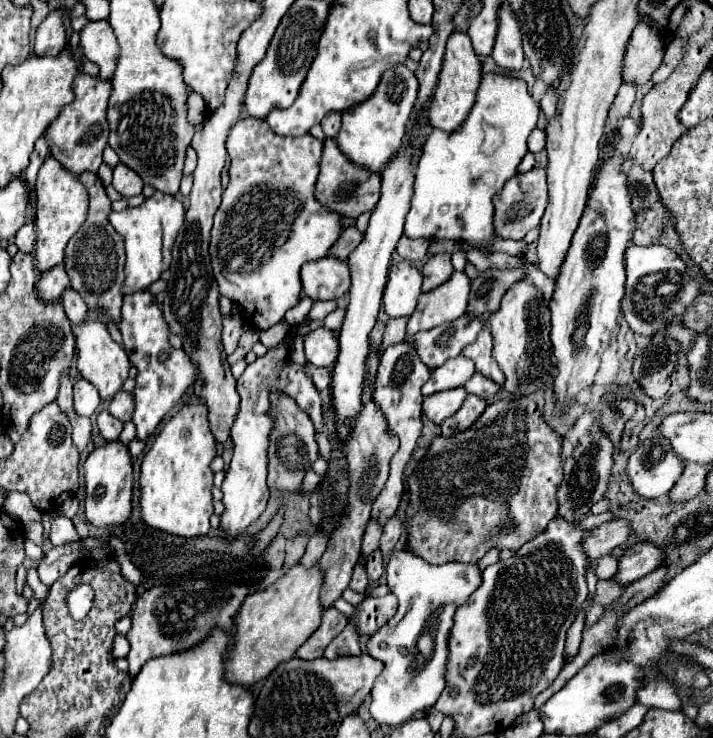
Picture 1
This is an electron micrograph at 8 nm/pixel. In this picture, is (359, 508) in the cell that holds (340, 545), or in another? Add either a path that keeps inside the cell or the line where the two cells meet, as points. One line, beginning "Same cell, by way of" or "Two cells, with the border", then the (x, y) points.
Same cell, by way of (352, 529)

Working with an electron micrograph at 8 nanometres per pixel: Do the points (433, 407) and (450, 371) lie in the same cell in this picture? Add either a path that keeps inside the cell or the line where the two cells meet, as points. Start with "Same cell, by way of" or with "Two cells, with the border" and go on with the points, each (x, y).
Two cells, with the border (424, 397), (435, 395), (440, 391), (445, 391), (455, 386), (464, 386)

